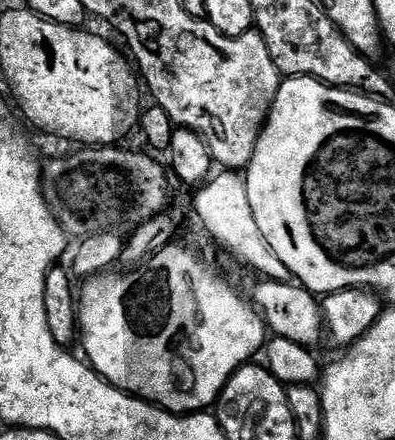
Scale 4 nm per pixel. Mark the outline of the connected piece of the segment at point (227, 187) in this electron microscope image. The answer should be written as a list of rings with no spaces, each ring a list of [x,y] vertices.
[[[222,170],[219,171],[219,173],[219,176],[217,176],[217,174],[211,175],[209,179],[207,179],[205,183],[203,183],[201,187],[195,191],[199,192],[194,196],[194,212],[196,215],[198,215],[198,220],[200,223],[202,223],[203,230],[206,231],[216,243],[223,244],[223,246],[226,247],[228,251],[232,252],[238,259],[243,260],[243,262],[246,264],[251,264],[251,266],[259,272],[259,277],[268,280],[279,280],[285,284],[291,283],[292,277],[290,271],[288,270],[288,266],[284,266],[284,262],[280,262],[280,258],[276,258],[276,254],[272,254],[272,246],[268,246],[268,241],[265,240],[264,234],[260,231],[260,226],[256,226],[256,214],[252,214],[252,206],[248,202],[248,186],[246,185],[245,175],[238,170]]]

